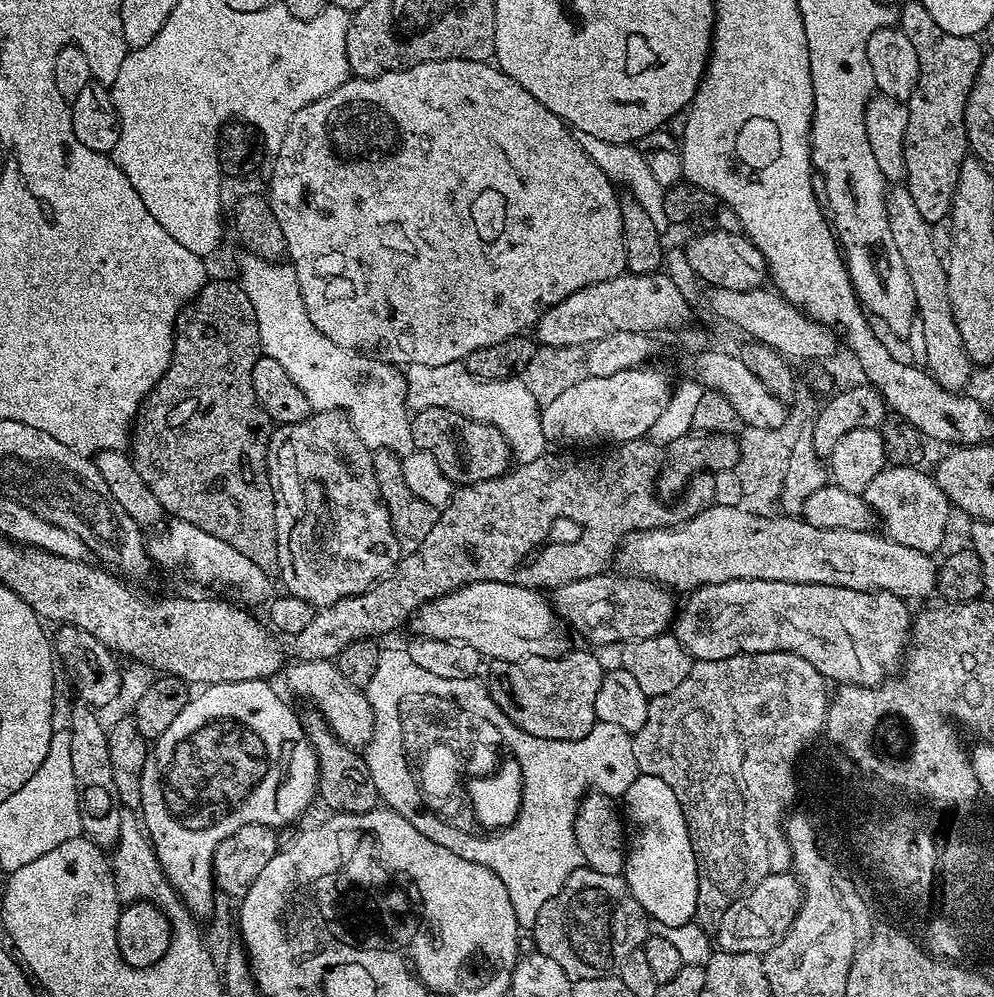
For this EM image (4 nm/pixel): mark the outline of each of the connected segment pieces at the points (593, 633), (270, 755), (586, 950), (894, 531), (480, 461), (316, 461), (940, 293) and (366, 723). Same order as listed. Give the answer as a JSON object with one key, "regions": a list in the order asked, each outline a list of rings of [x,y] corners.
{"regions":[[[[631,574],[612,575],[582,578],[555,589],[554,607],[561,621],[592,644],[623,646],[634,640],[667,633],[678,615],[676,596],[663,584],[651,579]]],[[[247,680],[246,682],[226,682],[225,684],[209,684],[203,690],[189,699],[188,704],[174,718],[174,723],[154,741],[154,747],[149,751],[146,770],[142,770],[142,802],[139,811],[144,812],[142,817],[143,827],[147,837],[151,841],[153,850],[157,854],[158,862],[165,872],[166,878],[173,888],[182,886],[184,882],[204,880],[204,868],[212,868],[212,855],[218,850],[218,846],[227,838],[234,835],[242,826],[247,824],[267,824],[269,826],[281,826],[280,824],[292,824],[318,796],[318,781],[320,771],[316,765],[316,752],[304,733],[301,717],[296,717],[296,712],[271,688],[268,680]]],[[[587,866],[575,868],[562,890],[537,907],[534,914],[535,951],[554,958],[573,981],[615,973],[626,954],[637,951],[649,935],[649,916],[635,900],[623,875],[598,874],[598,870]]],[[[885,466],[878,478],[866,486],[862,495],[875,519],[884,523],[883,531],[889,539],[896,540],[902,546],[913,547],[914,550],[936,554],[948,532],[950,501],[935,479],[920,470],[916,466]]],[[[445,408],[422,410],[415,413],[411,421],[413,445],[432,454],[437,459],[438,466],[456,486],[477,484],[486,482],[490,478],[498,478],[509,471],[513,463],[512,447],[494,426],[471,420],[460,412]]],[[[313,411],[302,422],[279,425],[268,442],[268,470],[276,494],[278,580],[288,587],[287,595],[304,599],[316,610],[329,608],[342,598],[362,594],[395,572],[402,549],[380,493],[372,452],[358,438],[345,413]]],[[[896,182],[884,193],[884,205],[890,222],[890,234],[898,245],[898,254],[906,262],[910,282],[914,286],[918,332],[924,343],[926,371],[933,376],[947,392],[963,393],[972,380],[974,365],[962,346],[962,334],[958,334],[958,322],[954,322],[954,310],[950,306],[948,293],[948,269],[945,257],[936,249],[936,240],[932,237],[933,225],[927,224],[914,206],[914,198],[903,183]]],[[[297,659],[295,663],[289,663],[282,672],[282,676],[288,679],[289,690],[304,700],[312,700],[311,707],[324,717],[333,734],[345,746],[357,750],[367,749],[374,730],[372,707],[367,695],[350,682],[346,682],[346,678],[342,678],[342,674],[331,660]]]]}

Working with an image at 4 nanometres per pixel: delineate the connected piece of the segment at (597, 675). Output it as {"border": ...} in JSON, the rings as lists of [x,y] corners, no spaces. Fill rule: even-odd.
{"border":[[[569,650],[559,658],[531,656],[521,660],[494,660],[487,668],[487,695],[521,732],[547,740],[577,740],[586,738],[598,722],[594,698],[598,698],[598,686],[602,686],[606,668],[592,652]]]}

